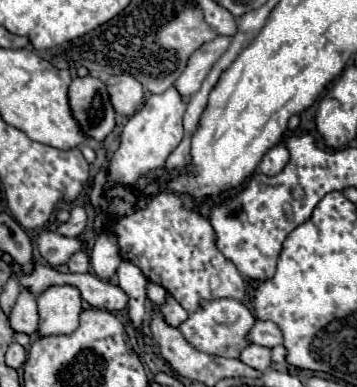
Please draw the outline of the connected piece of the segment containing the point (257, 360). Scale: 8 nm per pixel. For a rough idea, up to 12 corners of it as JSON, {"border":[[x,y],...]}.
{"border":[[247,345],[239,361],[257,371],[271,367],[271,349]]}

